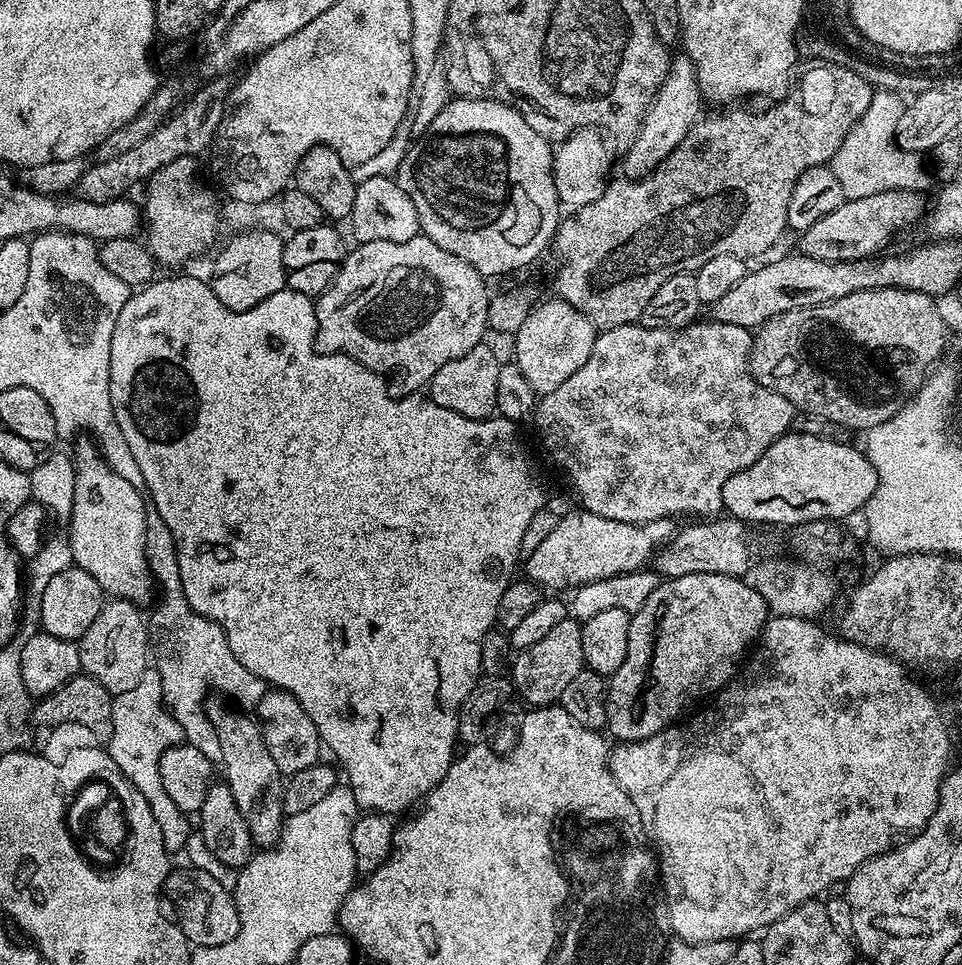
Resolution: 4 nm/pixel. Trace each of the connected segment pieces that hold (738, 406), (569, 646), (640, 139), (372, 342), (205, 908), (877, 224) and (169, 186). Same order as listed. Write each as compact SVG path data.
M697 322L688 325L679 332L646 328L643 324L627 324L617 328L603 329L597 335L590 358L558 390L547 393L539 401L534 412L536 428L540 431L540 440L548 444L548 452L560 463L560 468L572 479L576 492L580 495L583 511L593 512L602 518L610 518L627 524L646 524L650 520L677 518L676 516L692 516L688 518L716 518L721 515L722 486L734 474L743 468L749 468L767 450L779 436L785 435L791 429L793 420L798 413L790 401L782 398L774 390L762 386L752 377L752 370L748 366L748 356L752 352L753 333L742 326L719 324L715 322Z
M566 618L558 622L534 646L521 648L515 653L510 664L512 670L511 687L528 703L528 706L546 708L555 705L559 701L562 690L573 680L574 674L585 671L584 655L582 654L582 630L581 621Z
M686 54L671 57L668 73L662 86L656 92L652 104L646 110L644 121L627 152L623 153L623 175L629 180L643 180L661 167L664 159L684 140L685 134L701 119L700 104L702 97L696 81L696 71L692 60Z
M423 234L410 238L410 242L366 242L355 247L337 267L332 284L315 301L315 351L322 356L349 356L381 374L397 372L405 393L419 393L446 362L462 358L485 339L490 299L485 277L470 262L442 250Z
M187 866L188 868L180 868L177 870L169 871L168 879L164 881L164 891L166 893L167 903L170 905L172 903L172 908L176 913L174 913L174 919L177 924L179 924L180 929L182 930L182 934L187 937L189 945L195 946L196 948L209 948L210 946L218 946L219 944L225 944L226 942L230 942L234 937L238 934L238 930L240 929L240 915L238 914L238 910L236 909L236 901L234 899L233 893L231 891L228 892L223 888L222 885L219 884L215 879L217 878L211 872L205 872L202 868L197 868L195 866Z
M889 187L869 197L845 199L838 210L830 210L826 218L818 218L814 226L810 226L799 237L799 251L810 258L820 259L828 263L846 263L851 260L866 260L875 257L888 244L888 239L895 232L908 228L916 219L926 212L924 200L919 191L906 188Z
M183 156L168 163L149 181L150 194L144 205L144 218L148 240L146 246L157 265L176 270L179 264L202 253L214 240L220 216L211 194L202 188L196 174L197 161Z

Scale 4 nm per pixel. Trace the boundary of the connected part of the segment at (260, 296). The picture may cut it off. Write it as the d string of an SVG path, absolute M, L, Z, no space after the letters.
M253 230L233 235L232 241L221 250L216 258L213 278L210 278L215 297L227 309L245 312L265 301L272 294L287 287L287 268L282 262L284 240L272 232Z

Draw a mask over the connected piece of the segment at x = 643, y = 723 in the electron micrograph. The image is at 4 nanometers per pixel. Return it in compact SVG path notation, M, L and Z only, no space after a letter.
M686 574L665 579L646 598L637 612L631 613L630 642L626 642L626 658L607 681L606 725L617 741L645 740L671 728L695 700L711 697L737 675L736 663L760 639L770 619L770 609L747 579L726 574Z

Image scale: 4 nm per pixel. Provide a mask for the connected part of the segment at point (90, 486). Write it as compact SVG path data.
M91 441L77 446L74 469L74 500L72 515L67 521L68 533L66 533L66 539L72 551L73 565L86 570L86 574L90 574L94 582L98 582L105 597L131 600L137 606L144 606L151 596L153 599L154 581L146 558L146 518L150 512L146 507L146 500L141 489L130 486L130 482L126 482L119 476L98 451L97 445Z

